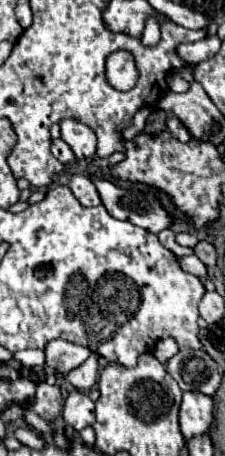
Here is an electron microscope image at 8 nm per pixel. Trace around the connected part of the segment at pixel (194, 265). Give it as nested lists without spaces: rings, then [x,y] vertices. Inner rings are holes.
[[[189,255],[189,257],[181,257],[179,259],[181,263],[181,269],[185,273],[191,273],[191,275],[197,275],[197,277],[207,277],[207,267],[195,257],[195,255]]]

